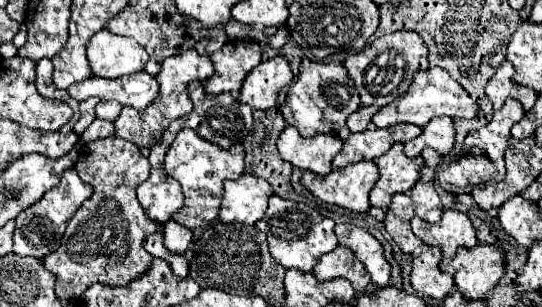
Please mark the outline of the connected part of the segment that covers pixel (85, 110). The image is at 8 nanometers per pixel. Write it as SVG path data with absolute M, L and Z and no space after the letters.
M93 97L88 100L80 102L79 110L80 110L80 120L76 122L76 134L80 136L94 120L96 120L96 116L94 116L94 108L96 108L97 104L100 102L99 98Z

